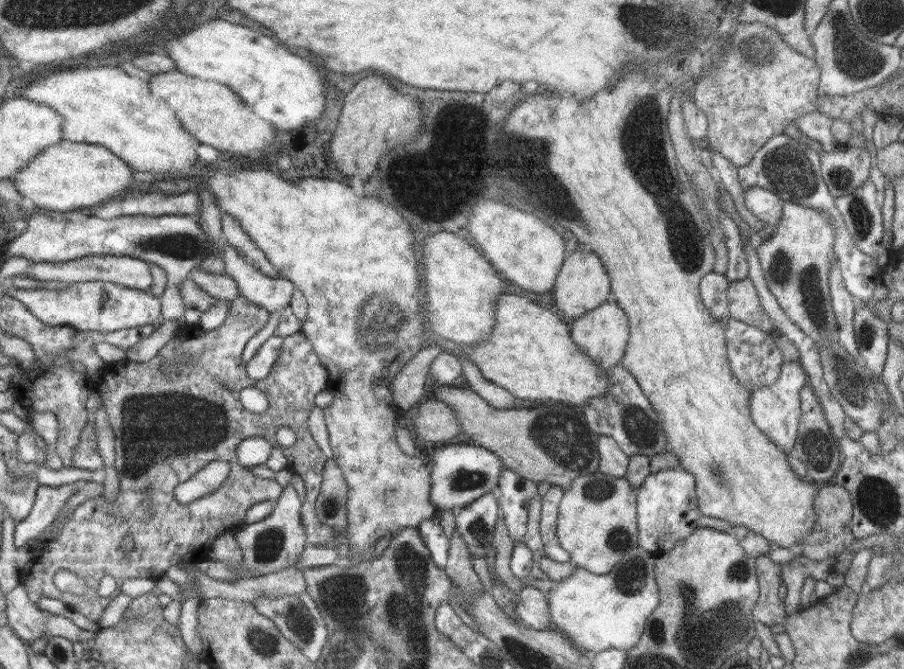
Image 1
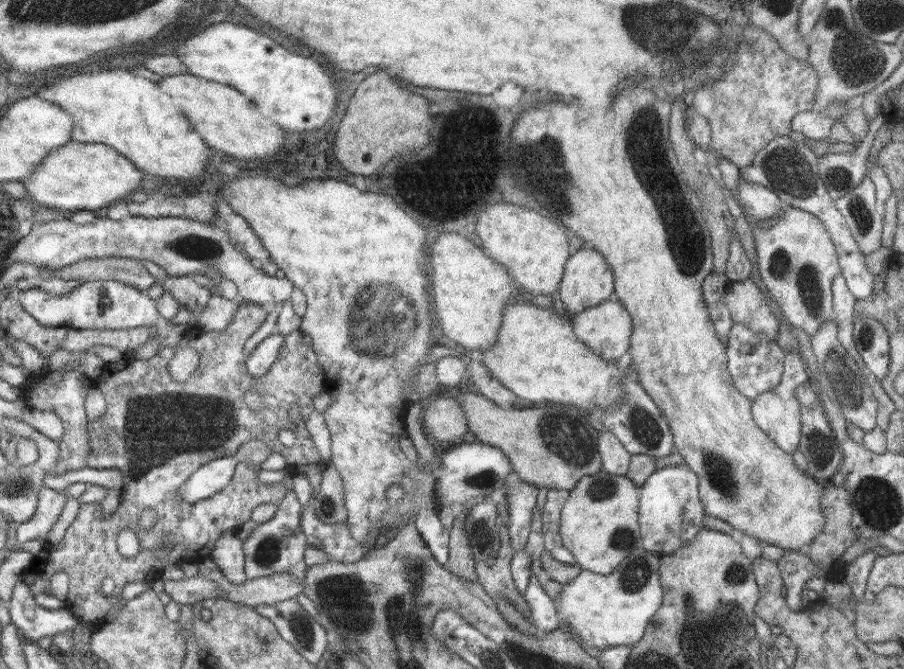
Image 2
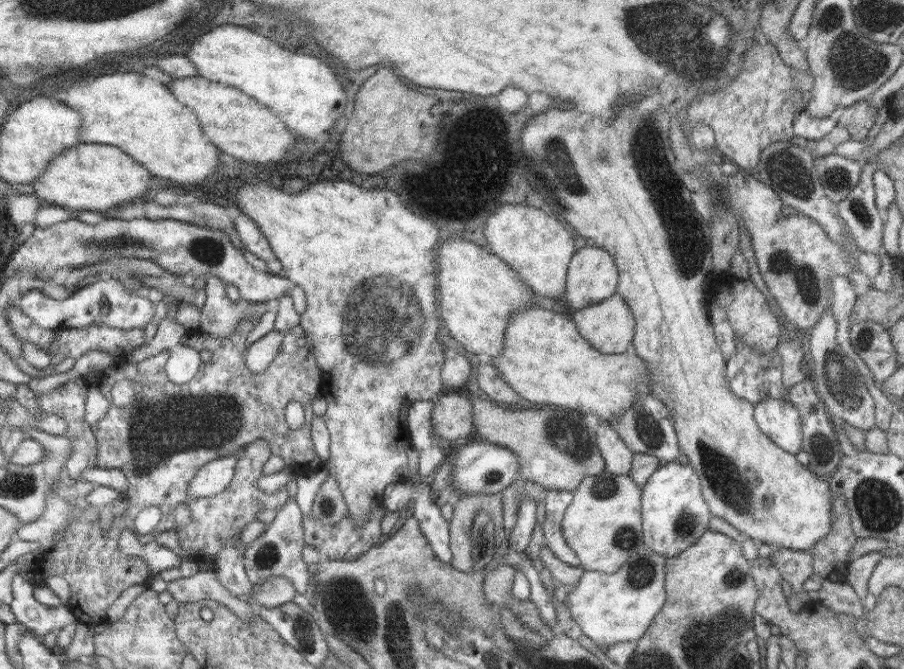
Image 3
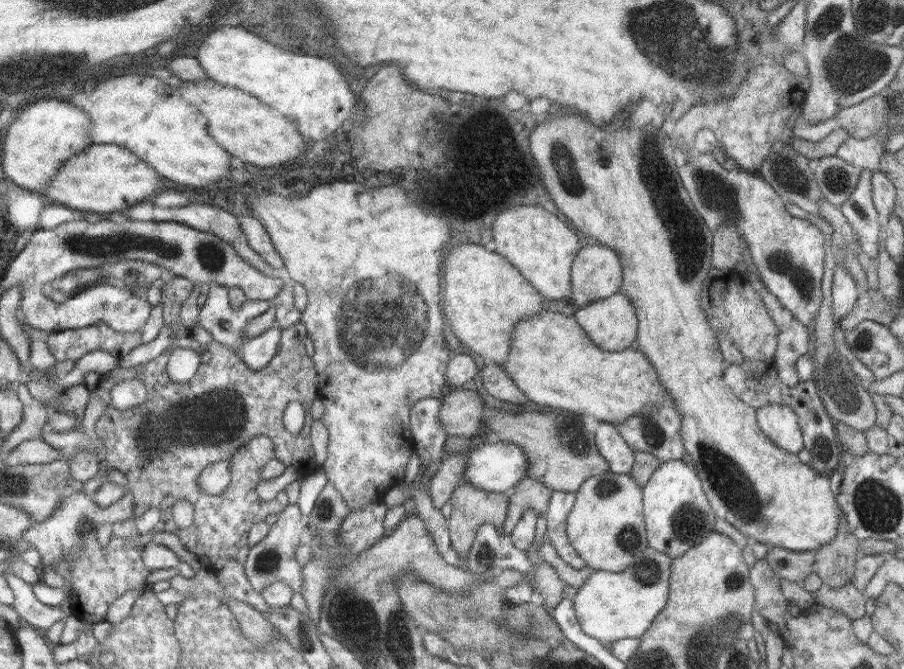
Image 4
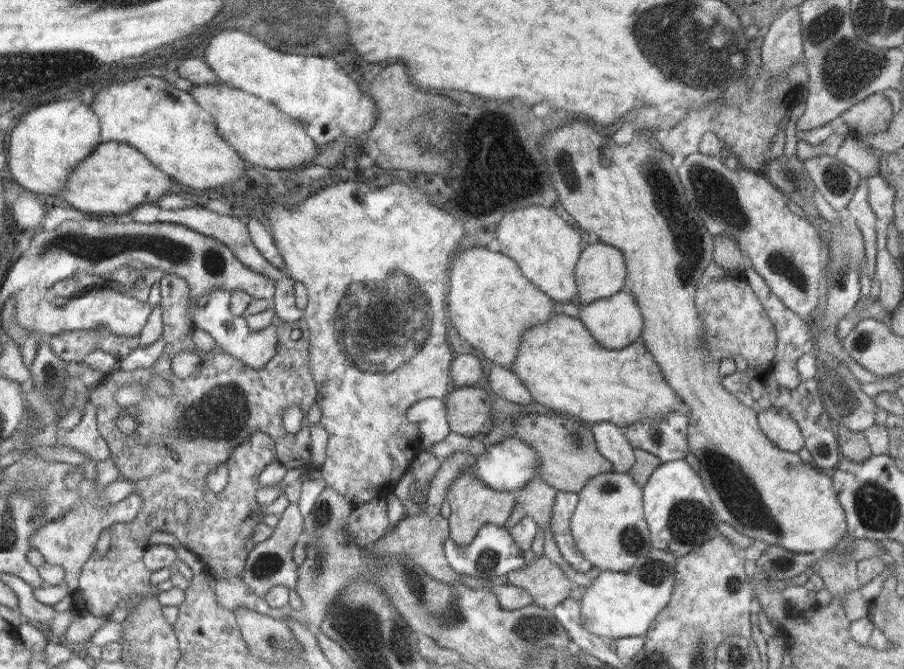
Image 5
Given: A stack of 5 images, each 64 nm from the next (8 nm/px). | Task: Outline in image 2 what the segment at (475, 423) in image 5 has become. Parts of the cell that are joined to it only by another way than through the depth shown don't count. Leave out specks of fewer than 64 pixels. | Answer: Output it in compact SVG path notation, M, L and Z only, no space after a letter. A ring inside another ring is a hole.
M443 394L437 400L433 400L433 404L429 404L425 408L425 416L423 416L423 434L431 440L437 442L463 442L463 436L469 432L467 422L465 422L465 408L461 408L461 404L457 404L457 400L453 398L453 394Z

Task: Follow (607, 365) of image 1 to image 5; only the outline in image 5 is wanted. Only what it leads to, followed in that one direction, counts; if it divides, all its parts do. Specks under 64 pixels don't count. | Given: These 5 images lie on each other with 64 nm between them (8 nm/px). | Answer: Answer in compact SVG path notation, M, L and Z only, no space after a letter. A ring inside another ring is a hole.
M617 292L615 296L609 296L607 300L595 300L591 304L585 304L579 308L579 320L581 324L585 324L585 328L593 334L593 338L605 346L605 348L627 348L629 344L641 340L641 332L643 332L643 314L639 304L633 300L633 296L629 296L627 292Z

